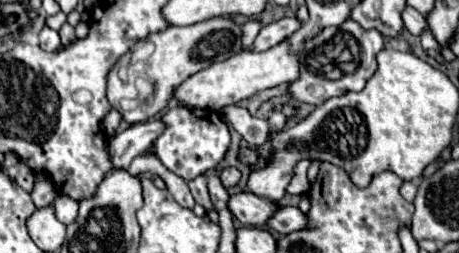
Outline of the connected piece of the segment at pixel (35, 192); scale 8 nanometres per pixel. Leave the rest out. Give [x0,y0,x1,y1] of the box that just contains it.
[30,179,56,207]

